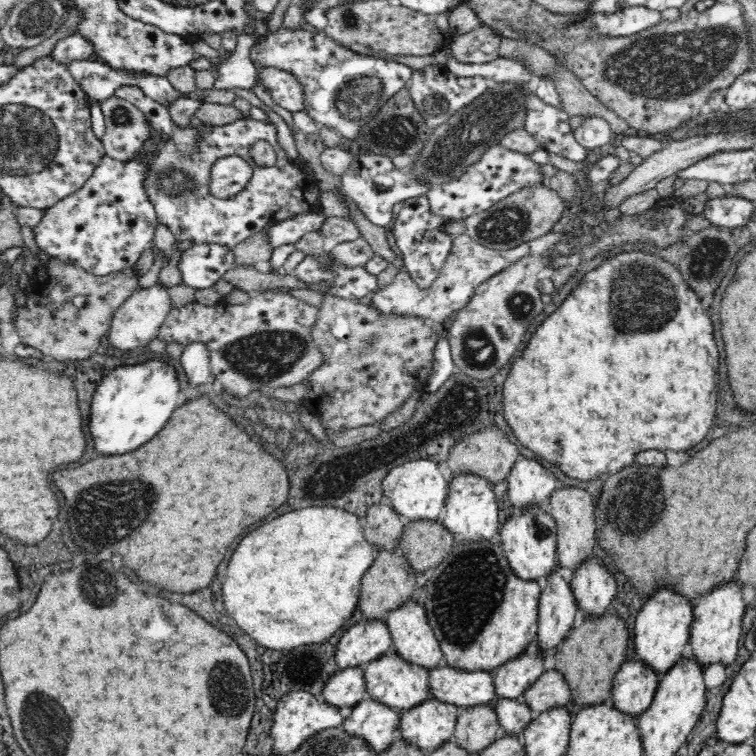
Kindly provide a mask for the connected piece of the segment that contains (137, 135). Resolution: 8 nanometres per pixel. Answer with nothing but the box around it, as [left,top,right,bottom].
[99,96,152,161]

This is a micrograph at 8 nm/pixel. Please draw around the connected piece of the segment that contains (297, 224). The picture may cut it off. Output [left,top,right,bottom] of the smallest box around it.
[267,212,325,248]

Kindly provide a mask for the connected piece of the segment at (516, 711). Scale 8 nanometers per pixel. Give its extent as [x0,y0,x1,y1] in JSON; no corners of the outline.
[495,698,536,735]

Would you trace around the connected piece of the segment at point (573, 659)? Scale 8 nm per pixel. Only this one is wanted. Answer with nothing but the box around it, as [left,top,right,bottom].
[555,612,628,710]

